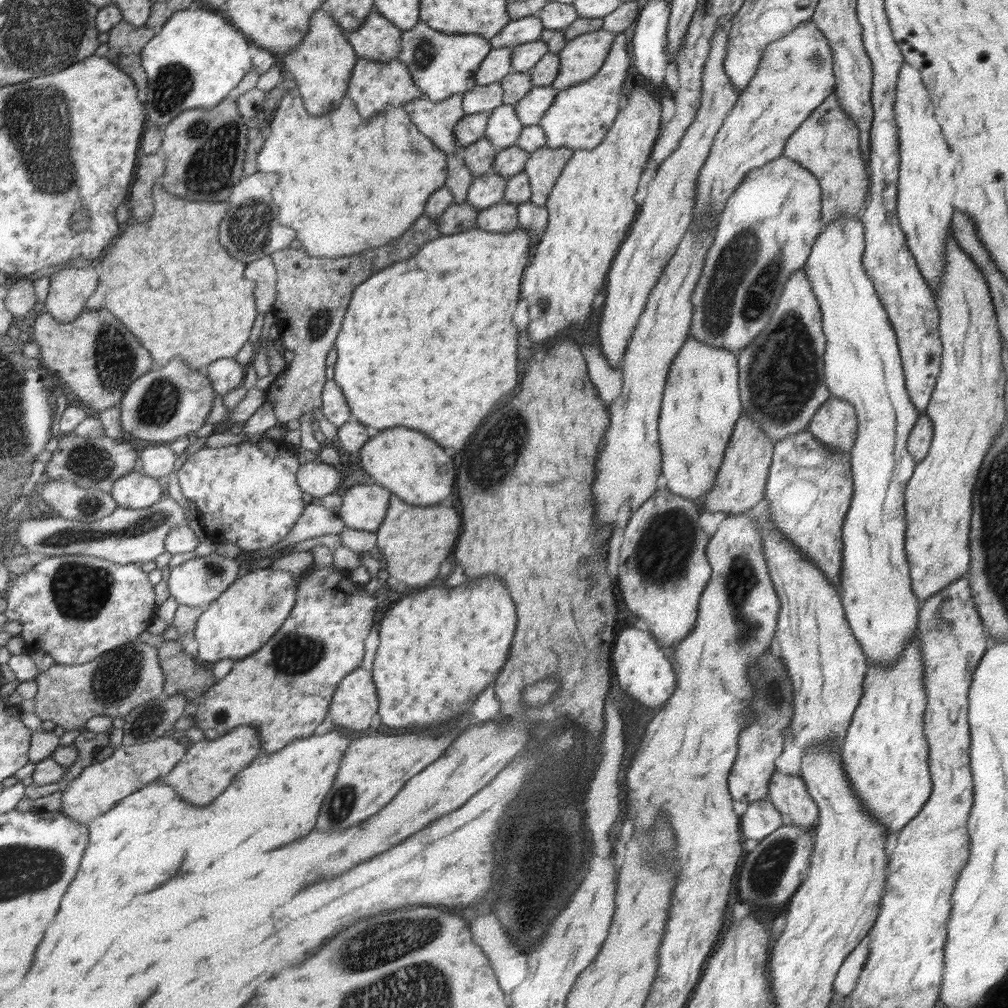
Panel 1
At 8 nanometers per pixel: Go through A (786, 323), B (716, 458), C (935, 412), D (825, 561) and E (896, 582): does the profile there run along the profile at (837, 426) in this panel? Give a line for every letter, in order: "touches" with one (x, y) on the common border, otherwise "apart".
A: touches (815, 412)
B: apart
C: apart
D: touches (824, 443)
E: touches (856, 417)

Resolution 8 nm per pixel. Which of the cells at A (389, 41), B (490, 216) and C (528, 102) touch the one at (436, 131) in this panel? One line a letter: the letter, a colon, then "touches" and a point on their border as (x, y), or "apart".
A: apart
B: apart
C: apart

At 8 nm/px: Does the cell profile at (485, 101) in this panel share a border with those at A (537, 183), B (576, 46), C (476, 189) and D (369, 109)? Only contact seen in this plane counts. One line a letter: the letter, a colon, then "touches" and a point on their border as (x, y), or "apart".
A: apart
B: apart
C: apart
D: apart

